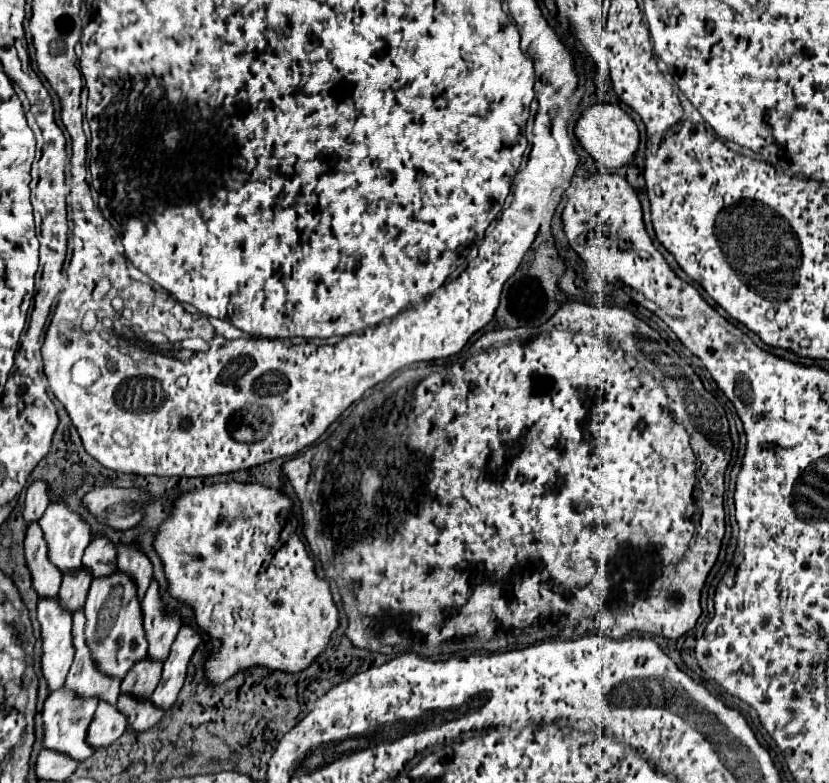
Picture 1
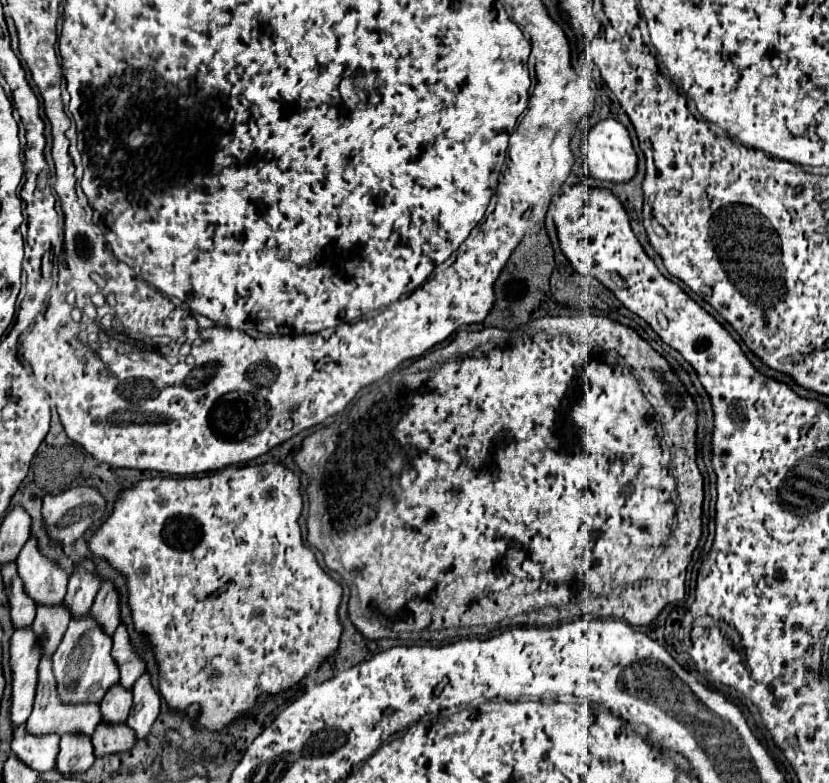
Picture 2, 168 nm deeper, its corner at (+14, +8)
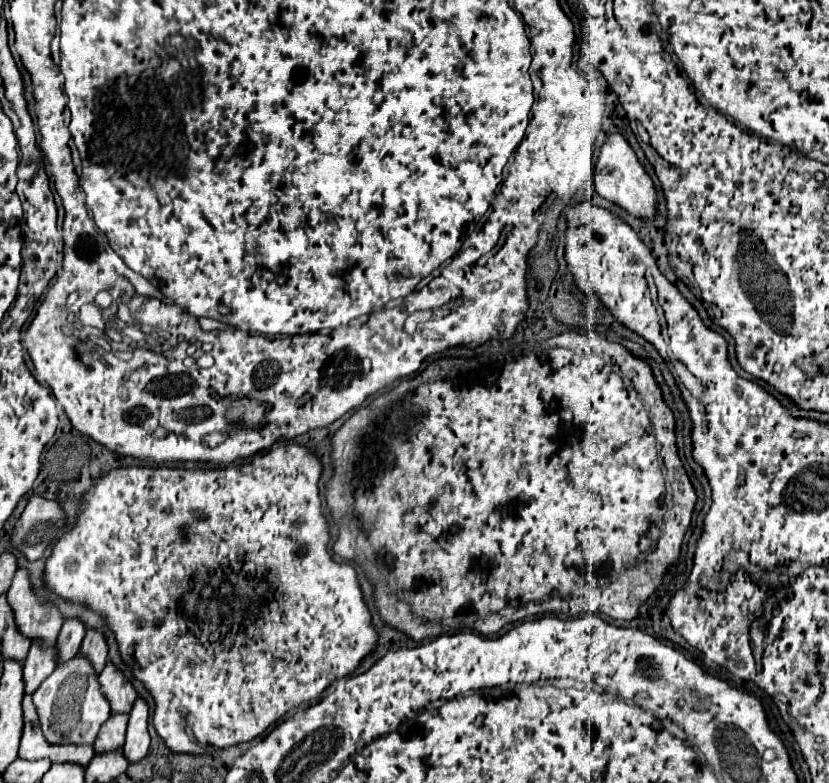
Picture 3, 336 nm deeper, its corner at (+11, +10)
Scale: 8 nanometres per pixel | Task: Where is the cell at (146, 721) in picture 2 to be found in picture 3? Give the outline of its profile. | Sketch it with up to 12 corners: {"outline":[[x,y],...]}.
{"outline":[[138,698],[128,720],[124,758],[148,754],[148,704]]}

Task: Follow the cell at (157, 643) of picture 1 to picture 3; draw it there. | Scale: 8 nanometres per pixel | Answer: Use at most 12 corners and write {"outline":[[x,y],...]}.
{"outline":[[112,662],[98,682],[110,714],[130,714],[138,694]]}

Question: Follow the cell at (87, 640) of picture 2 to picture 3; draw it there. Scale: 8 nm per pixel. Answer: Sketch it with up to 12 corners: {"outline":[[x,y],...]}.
{"outline":[[84,656],[58,666],[32,704],[48,744],[94,744],[110,718]]}

